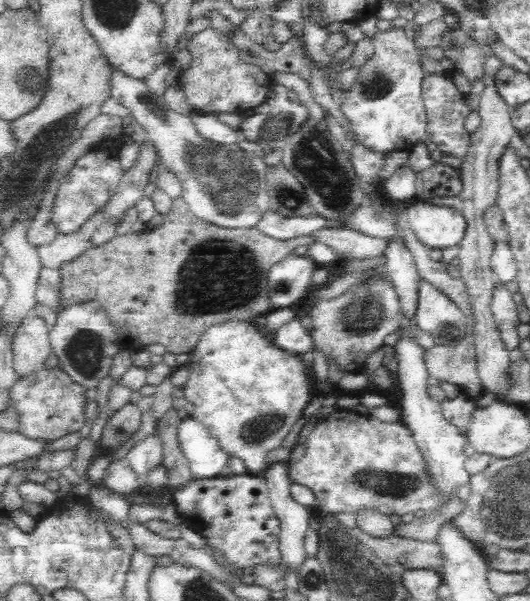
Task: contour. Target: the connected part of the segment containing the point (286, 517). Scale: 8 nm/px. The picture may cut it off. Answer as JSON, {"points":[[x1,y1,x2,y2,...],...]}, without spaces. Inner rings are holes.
{"points":[[276,461,276,463,269,463,260,473,266,481,266,486,269,489,269,499,271,500,273,509,275,510,276,518,281,524,280,535,280,550,283,554,280,566,282,569,293,567,299,571,300,565,307,559,304,543,307,532,309,531,308,519,312,513,312,508,301,505,295,501,291,495,291,486,293,485,292,478,290,478,288,461]]}

